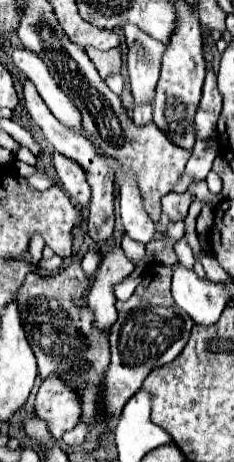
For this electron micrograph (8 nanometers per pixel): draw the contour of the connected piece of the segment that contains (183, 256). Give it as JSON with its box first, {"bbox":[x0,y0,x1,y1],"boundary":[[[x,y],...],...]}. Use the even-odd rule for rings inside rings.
{"bbox":[175,239,195,268],"boundary":[[[181,239],[181,251],[175,251],[179,263],[183,264],[187,268],[193,268],[195,258],[192,249],[184,239]]]}

